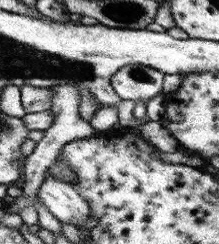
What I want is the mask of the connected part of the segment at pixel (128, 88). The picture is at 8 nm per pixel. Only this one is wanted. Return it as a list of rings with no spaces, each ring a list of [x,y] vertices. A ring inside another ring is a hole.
[[[125,65],[112,78],[112,87],[121,99],[151,99],[162,92],[165,74],[145,65]]]

